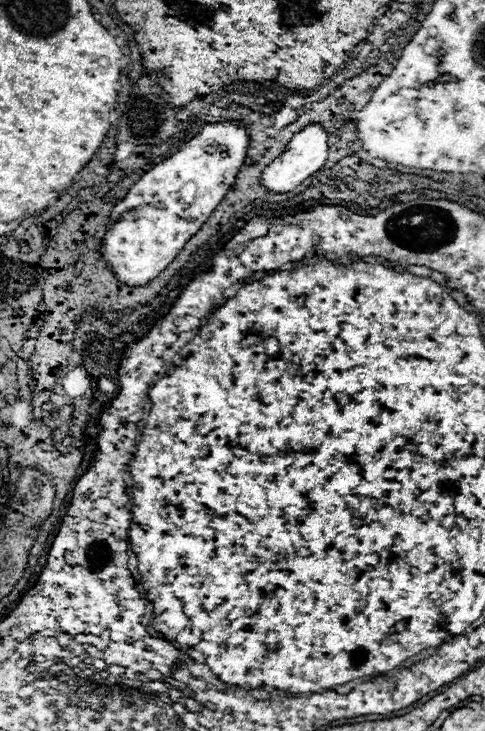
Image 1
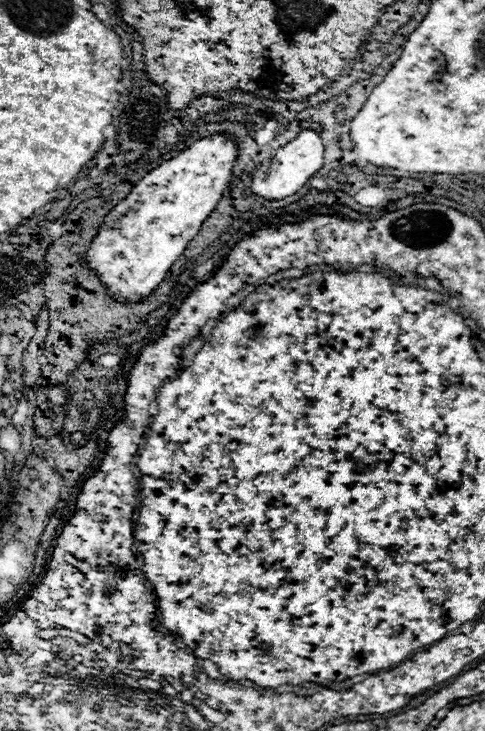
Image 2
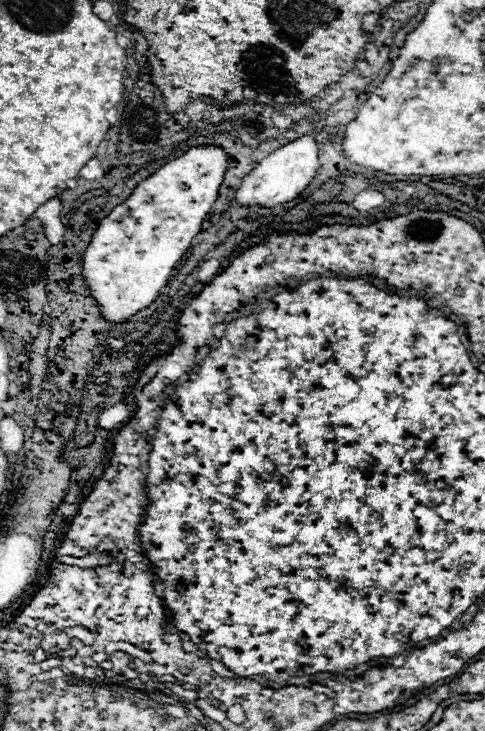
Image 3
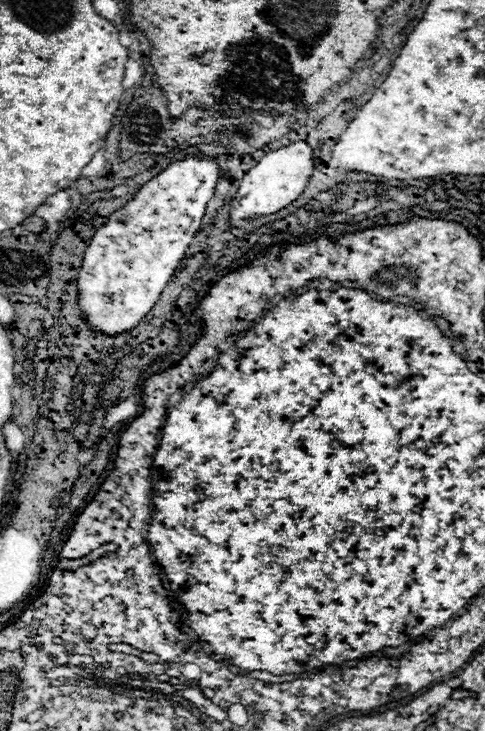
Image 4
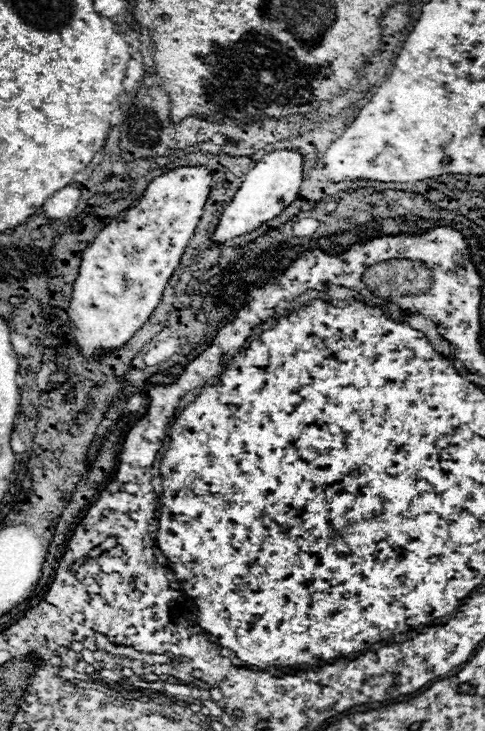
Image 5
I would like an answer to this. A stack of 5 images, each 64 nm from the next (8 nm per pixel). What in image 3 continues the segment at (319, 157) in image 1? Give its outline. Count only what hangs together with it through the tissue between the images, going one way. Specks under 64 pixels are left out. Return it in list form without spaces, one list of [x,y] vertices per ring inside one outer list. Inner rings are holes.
[[[302,136],[278,150],[274,150],[270,156],[266,156],[250,174],[244,176],[242,186],[236,192],[236,204],[238,206],[264,206],[264,208],[276,208],[284,202],[290,202],[298,198],[306,186],[312,182],[314,172],[320,168],[318,162],[318,146],[314,138]]]

